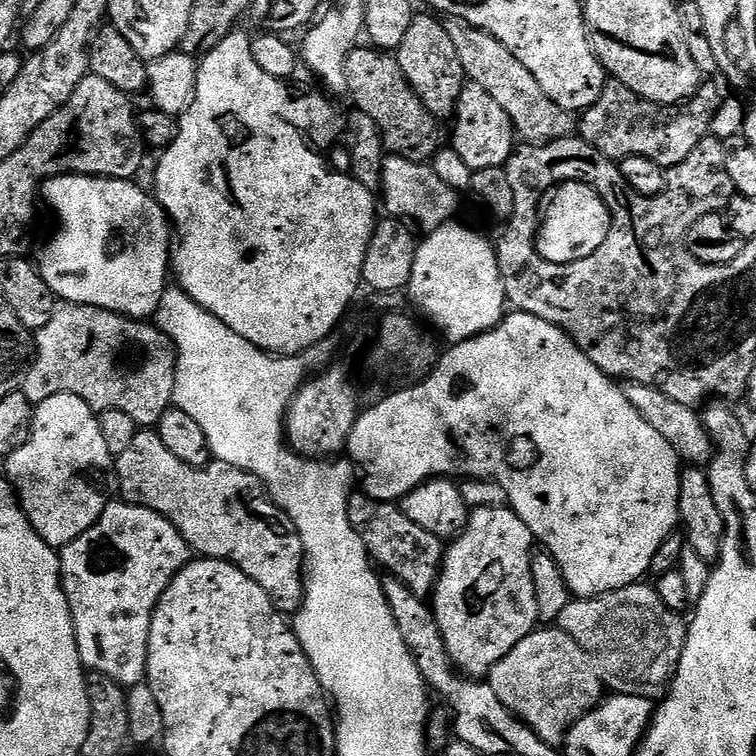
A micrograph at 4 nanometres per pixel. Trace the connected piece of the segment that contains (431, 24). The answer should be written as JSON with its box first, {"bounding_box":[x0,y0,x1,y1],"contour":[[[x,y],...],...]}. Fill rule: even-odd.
{"bounding_box":[394,15,466,118],"contour":[[[413,15],[410,30],[406,30],[406,38],[402,38],[402,46],[395,49],[394,55],[402,74],[408,79],[408,85],[416,91],[416,97],[420,99],[422,106],[426,106],[428,113],[437,118],[451,117],[455,113],[458,98],[464,92],[466,77],[462,62],[458,62],[458,53],[454,51],[454,42],[450,42],[450,34],[446,34],[443,23],[439,19],[436,21],[435,15],[432,16]]]}

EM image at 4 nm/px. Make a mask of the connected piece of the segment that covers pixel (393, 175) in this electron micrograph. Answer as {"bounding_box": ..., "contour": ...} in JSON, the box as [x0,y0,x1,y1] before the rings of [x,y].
{"bounding_box":[380,155,458,233],"contour":[[[385,155],[384,163],[380,166],[380,182],[382,193],[384,192],[384,204],[388,207],[387,215],[411,222],[417,229],[421,228],[421,233],[432,232],[455,217],[452,215],[456,212],[458,193],[446,186],[446,182],[442,182],[442,178],[438,178],[438,174],[434,174],[434,170],[427,163],[419,164],[401,156]]]}

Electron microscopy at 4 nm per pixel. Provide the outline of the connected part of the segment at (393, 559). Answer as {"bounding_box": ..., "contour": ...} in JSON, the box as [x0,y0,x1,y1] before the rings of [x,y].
{"bounding_box":[348,490,445,598],"contour":[[[363,490],[353,491],[348,500],[348,517],[350,526],[354,526],[358,538],[362,538],[368,547],[369,557],[381,569],[384,567],[391,579],[404,584],[412,595],[421,598],[427,597],[435,589],[440,566],[444,563],[445,541],[422,530],[422,526],[414,526],[414,522],[410,522],[410,518],[406,518],[395,503],[376,500]]]}

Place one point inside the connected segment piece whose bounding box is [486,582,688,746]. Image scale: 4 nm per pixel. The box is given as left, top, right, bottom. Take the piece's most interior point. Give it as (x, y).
(635, 642)

